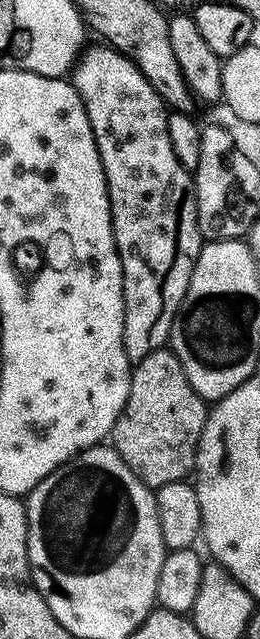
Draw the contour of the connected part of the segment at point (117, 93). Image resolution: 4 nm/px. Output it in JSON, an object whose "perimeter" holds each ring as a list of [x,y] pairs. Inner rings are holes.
{"perimeter":[[[109,43],[98,44],[102,45],[94,45],[91,49],[89,46],[77,58],[72,70],[72,84],[84,103],[88,123],[92,123],[92,135],[104,167],[112,231],[124,279],[124,351],[131,363],[136,363],[169,342],[174,316],[188,291],[190,276],[204,242],[196,219],[194,178],[191,170],[176,159],[172,139],[168,139],[170,113],[166,102],[126,54],[118,52]]]}

